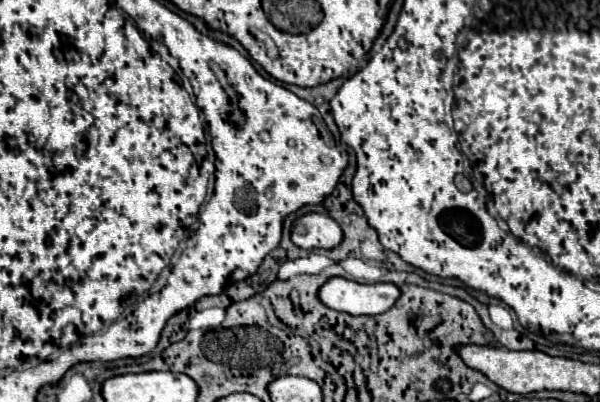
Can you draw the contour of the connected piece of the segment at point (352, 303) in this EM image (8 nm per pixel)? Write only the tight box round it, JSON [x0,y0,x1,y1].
[318,277,400,315]

